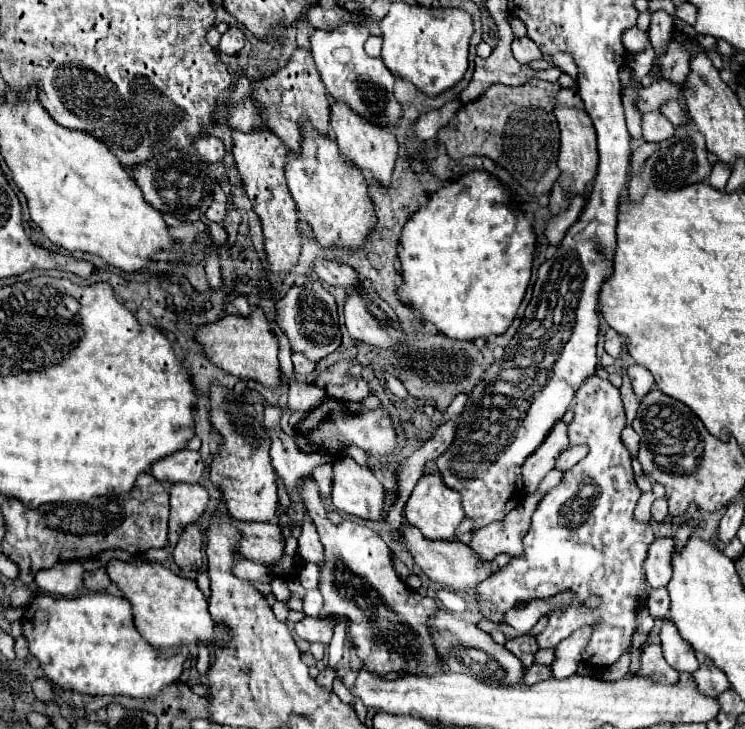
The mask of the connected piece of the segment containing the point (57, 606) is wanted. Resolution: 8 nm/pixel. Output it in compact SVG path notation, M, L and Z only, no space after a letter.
M90 593L76 599L40 595L22 617L30 653L40 661L46 677L62 689L86 695L158 697L182 673L184 651L154 649L134 629L134 617L124 597Z

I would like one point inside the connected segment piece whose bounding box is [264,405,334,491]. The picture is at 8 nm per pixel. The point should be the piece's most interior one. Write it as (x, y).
(290, 463)

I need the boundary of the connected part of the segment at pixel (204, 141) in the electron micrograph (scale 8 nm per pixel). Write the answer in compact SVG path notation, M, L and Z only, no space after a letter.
M202 135L198 141L196 141L196 149L198 153L210 161L210 163L218 163L224 159L226 155L226 147L222 143L222 139L214 137L214 135Z

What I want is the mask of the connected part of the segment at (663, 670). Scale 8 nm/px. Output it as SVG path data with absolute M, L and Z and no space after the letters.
M646 643L640 647L640 669L638 677L652 677L652 681L660 681L660 685L676 685L680 675L666 663L662 655L662 647L654 643Z

